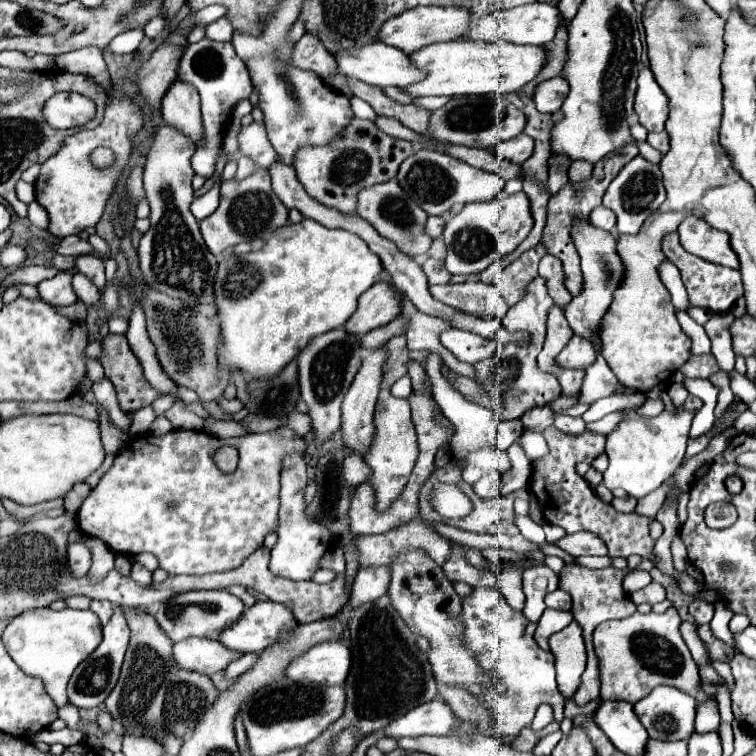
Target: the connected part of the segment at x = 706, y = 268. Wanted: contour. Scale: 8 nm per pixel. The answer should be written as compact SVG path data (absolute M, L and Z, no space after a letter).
M676 232L664 236L662 250L668 256L668 260L680 270L682 282L684 282L684 286L688 290L690 304L692 306L698 306L698 308L704 308L704 310L710 310L710 312L726 312L726 310L732 308L732 304L738 298L742 298L744 288L742 288L740 272L738 270L732 270L732 268L724 268L724 266L710 264L710 262L706 262L706 260L702 260L702 258L690 254L690 252L686 252L682 248L682 244L678 242L678 234Z

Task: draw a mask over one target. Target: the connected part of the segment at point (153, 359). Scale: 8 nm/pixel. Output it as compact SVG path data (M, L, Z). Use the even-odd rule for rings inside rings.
M134 300L134 310L132 310L132 316L130 316L130 328L128 328L126 338L132 346L132 352L138 356L150 384L156 386L156 390L162 390L164 394L176 396L176 400L180 400L178 392L176 392L176 384L172 384L172 380L164 374L164 370L158 362L156 348L150 342L148 332L146 332L146 316L144 316L142 304L138 300Z

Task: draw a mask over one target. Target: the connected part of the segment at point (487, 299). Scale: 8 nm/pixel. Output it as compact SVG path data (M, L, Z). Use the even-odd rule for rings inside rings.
M484 282L430 286L430 294L436 300L474 316L490 316L502 320L508 312L508 306L498 288Z

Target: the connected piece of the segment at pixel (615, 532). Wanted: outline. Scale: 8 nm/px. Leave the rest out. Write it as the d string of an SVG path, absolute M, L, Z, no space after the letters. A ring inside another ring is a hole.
M548 428L548 430L544 430L544 438L546 438L550 452L546 458L534 462L532 492L536 494L536 498L544 510L546 522L562 526L568 534L588 530L588 532L600 536L604 540L610 556L626 558L630 554L638 554L642 558L654 560L654 564L656 564L658 562L658 558L654 554L656 540L652 540L648 534L650 518L638 516L638 514L616 512L612 508L612 504L606 504L604 500L600 500L600 496L594 494L594 490L590 488L590 484L584 478L580 478L574 470L574 466L578 462L592 462L596 456L600 456L604 452L606 436L590 432L590 430L584 430L584 434L574 436L574 434L564 434L556 428Z

